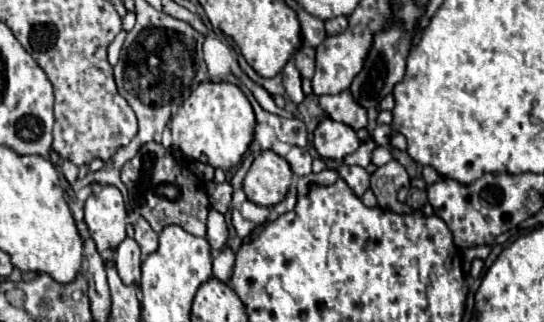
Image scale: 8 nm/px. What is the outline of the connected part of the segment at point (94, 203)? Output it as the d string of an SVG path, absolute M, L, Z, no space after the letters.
M106 185L84 203L84 219L98 251L116 249L126 239L126 207L122 193Z

